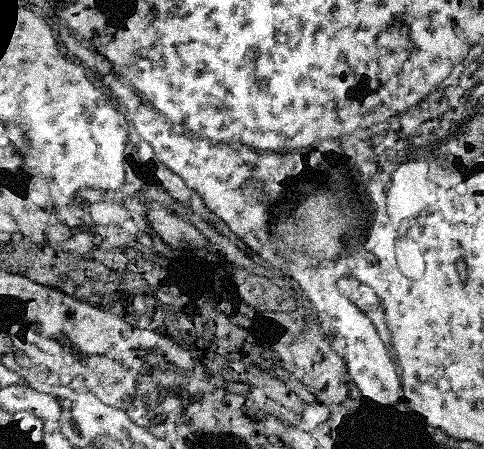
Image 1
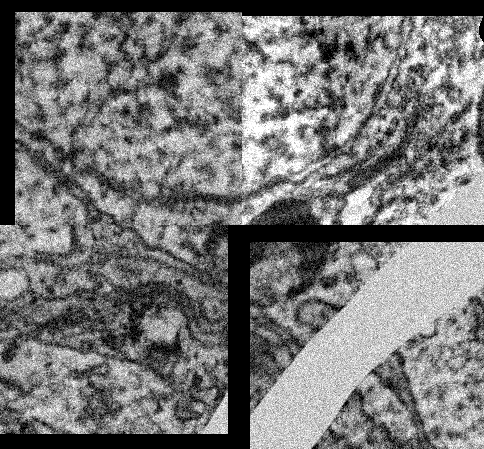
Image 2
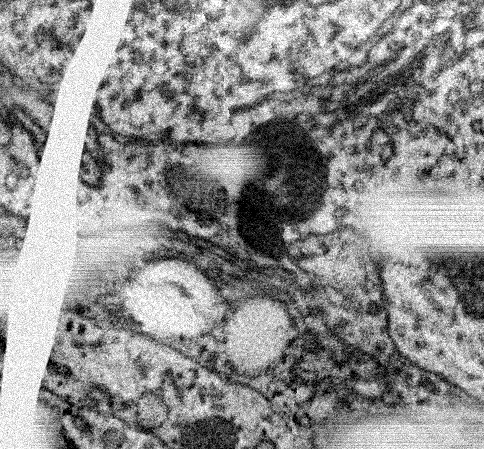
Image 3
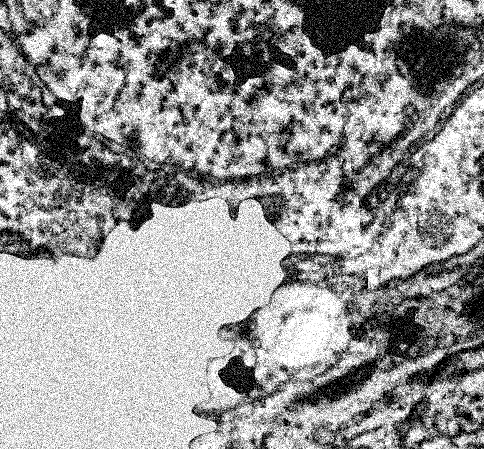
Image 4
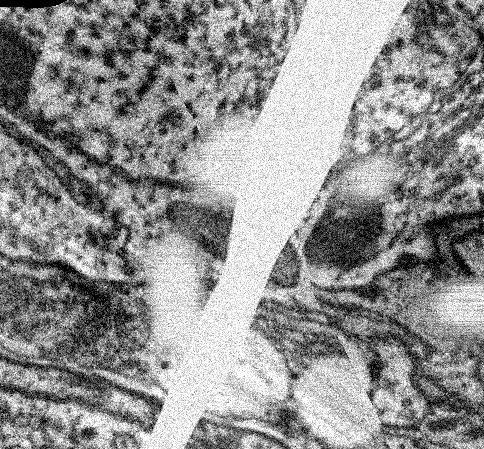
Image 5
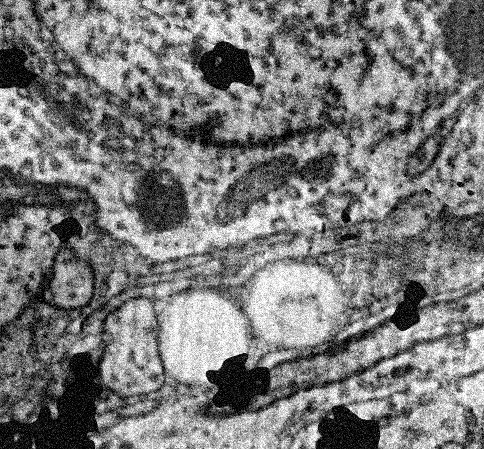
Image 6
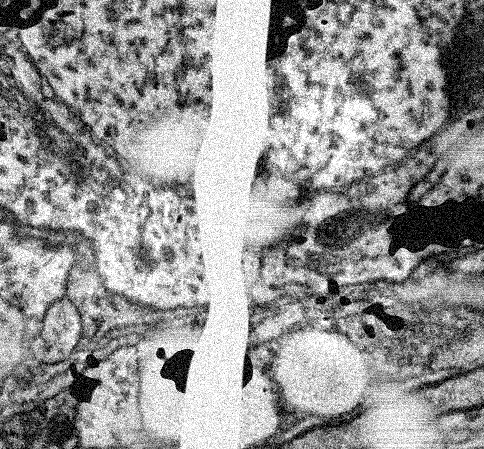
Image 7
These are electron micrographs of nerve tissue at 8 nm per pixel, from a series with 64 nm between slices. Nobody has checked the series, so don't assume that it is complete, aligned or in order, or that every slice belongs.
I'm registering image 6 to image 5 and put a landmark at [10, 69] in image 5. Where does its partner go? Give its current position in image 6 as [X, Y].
[466, 38]

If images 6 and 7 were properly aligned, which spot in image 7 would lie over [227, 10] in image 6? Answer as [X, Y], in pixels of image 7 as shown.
[180, 33]

